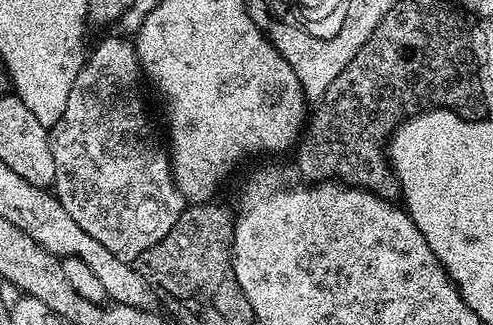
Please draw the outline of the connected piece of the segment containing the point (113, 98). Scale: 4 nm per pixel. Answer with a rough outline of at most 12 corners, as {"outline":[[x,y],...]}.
{"outline":[[126,37],[90,51],[49,137],[53,193],[134,263],[185,199]]}

